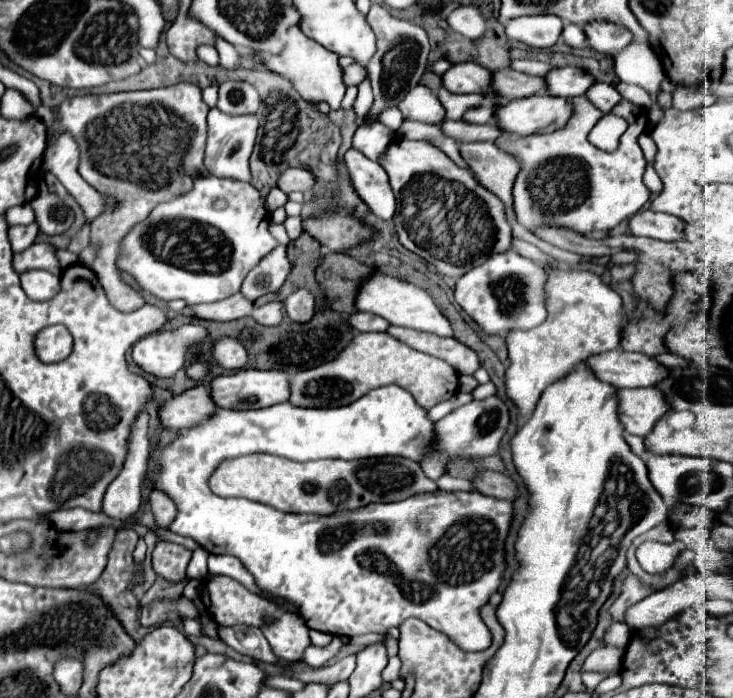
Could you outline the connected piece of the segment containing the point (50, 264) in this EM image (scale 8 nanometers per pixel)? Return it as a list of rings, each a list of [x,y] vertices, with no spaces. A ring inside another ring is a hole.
[[[36,242],[24,252],[14,254],[14,268],[18,274],[32,270],[32,268],[42,268],[52,274],[60,274],[60,262],[56,256],[56,248],[48,242]]]

